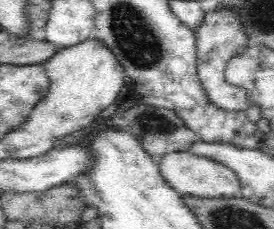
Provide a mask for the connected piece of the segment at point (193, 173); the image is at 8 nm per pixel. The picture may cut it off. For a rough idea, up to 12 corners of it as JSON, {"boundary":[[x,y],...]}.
{"boundary":[[185,151],[159,168],[181,196],[233,198],[230,168]]}

